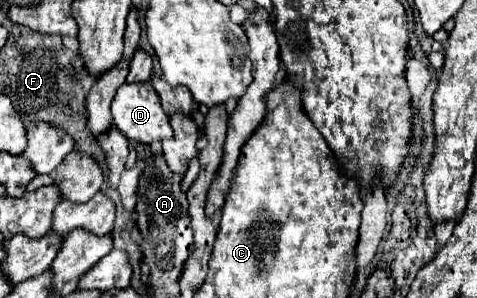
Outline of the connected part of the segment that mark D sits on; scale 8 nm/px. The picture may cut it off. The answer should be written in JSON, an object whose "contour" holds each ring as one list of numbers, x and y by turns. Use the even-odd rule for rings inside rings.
{"contour":[[151,83,145,85,121,85,117,89,117,95,111,103,111,113,115,119,115,127,119,131,123,131,129,139,135,139,139,143,151,143,155,139,163,139,163,137,171,137,171,125,169,125,169,117,161,107,159,95,155,93]]}

